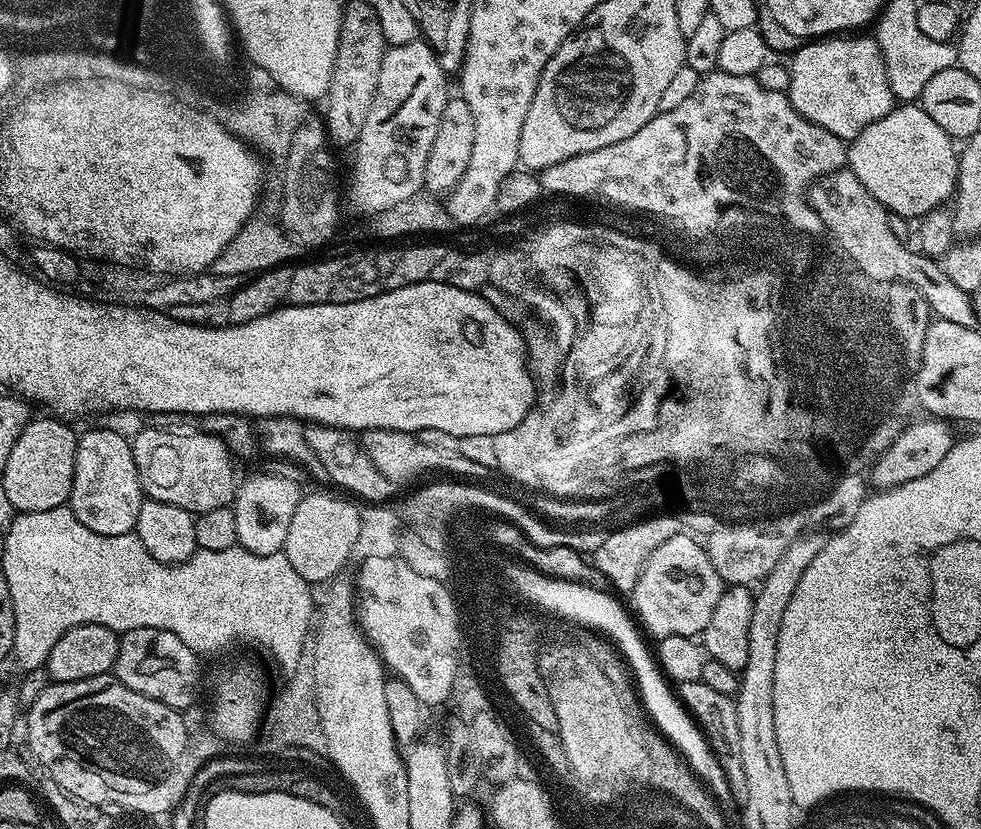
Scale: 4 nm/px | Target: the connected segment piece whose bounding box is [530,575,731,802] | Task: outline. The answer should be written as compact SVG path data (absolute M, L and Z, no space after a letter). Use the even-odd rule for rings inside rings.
M543 575L539 577L538 581L548 592L534 590L534 598L532 598L530 606L539 608L543 612L558 614L560 619L564 619L573 625L578 624L606 636L604 638L610 641L618 652L620 650L619 655L623 658L633 676L640 701L642 701L642 707L650 717L650 721L664 735L665 739L675 747L677 752L684 757L687 765L697 775L698 779L704 782L710 792L719 801L729 801L731 799L729 783L726 782L725 771L722 770L721 763L718 762L713 748L709 746L709 742L699 725L696 724L687 709L680 703L675 691L670 690L671 685L667 677L664 676L653 653L651 656L645 642L642 640L637 623L630 614L630 617L628 616L625 608L616 600L618 598L613 593L598 591L579 582L560 580Z

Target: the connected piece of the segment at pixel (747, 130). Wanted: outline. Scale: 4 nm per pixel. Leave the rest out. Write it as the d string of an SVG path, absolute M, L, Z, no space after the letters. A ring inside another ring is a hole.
M717 70L703 73L698 86L694 86L694 94L690 94L686 102L674 106L674 110L669 112L657 112L654 118L650 118L650 122L646 122L646 126L642 126L642 130L638 130L638 134L630 134L630 138L622 138L622 142L614 142L614 146L602 146L602 150L590 150L590 154L578 154L574 158L566 158L566 162L558 162L554 166L543 169L539 177L541 189L545 193L553 192L556 196L601 196L612 204L625 204L626 207L637 208L640 212L653 212L658 218L664 220L669 216L679 216L680 220L704 218L709 215L717 201L723 203L736 201L741 204L757 205L767 209L768 212L783 213L788 220L792 220L792 224L797 224L800 228L817 229L819 214L813 210L808 201L809 189L832 172L843 169L847 162L848 144L839 140L834 134L830 134L830 130L822 130L822 126L802 118L802 114L794 110L794 106L785 93L766 90L757 82L755 76L726 74Z

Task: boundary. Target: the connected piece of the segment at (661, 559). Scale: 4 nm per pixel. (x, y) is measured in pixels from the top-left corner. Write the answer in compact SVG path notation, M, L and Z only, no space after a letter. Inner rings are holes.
M681 534L662 542L662 546L658 546L644 563L638 582L630 593L630 600L636 607L635 615L638 618L640 615L641 625L658 640L701 635L726 587L718 570L714 570L714 562L710 562L707 547L688 535Z

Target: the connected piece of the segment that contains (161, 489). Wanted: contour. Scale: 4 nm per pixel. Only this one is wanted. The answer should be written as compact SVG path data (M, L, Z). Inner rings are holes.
M153 426L131 437L134 466L138 466L144 495L149 500L170 502L170 506L178 506L193 514L229 507L235 501L238 487L238 475L232 465L234 457L218 437L203 430L195 431L168 431Z

